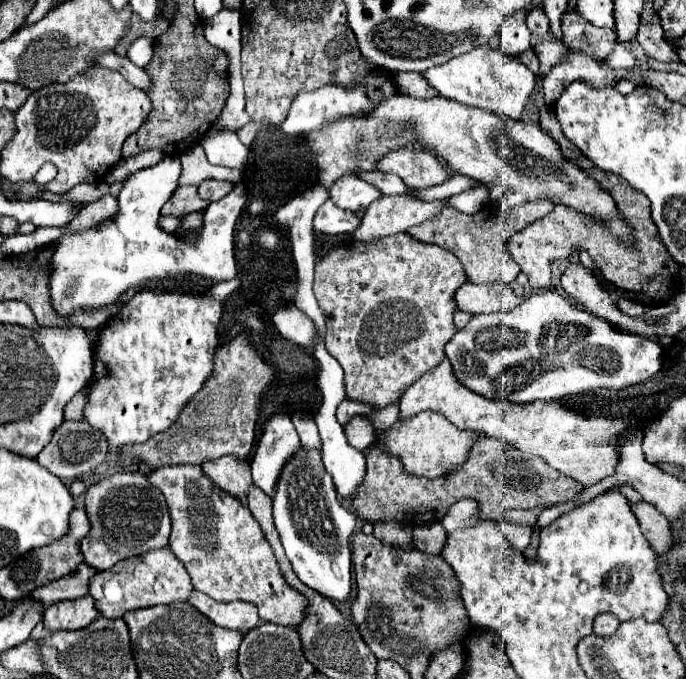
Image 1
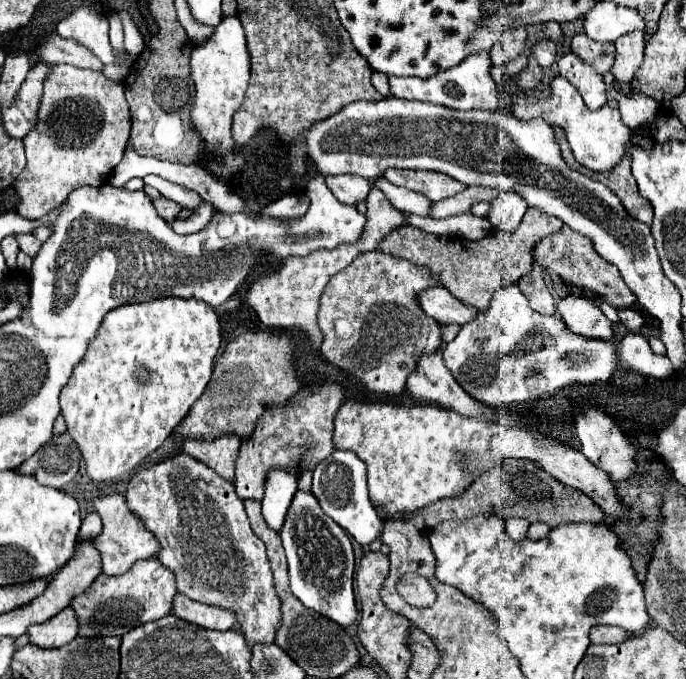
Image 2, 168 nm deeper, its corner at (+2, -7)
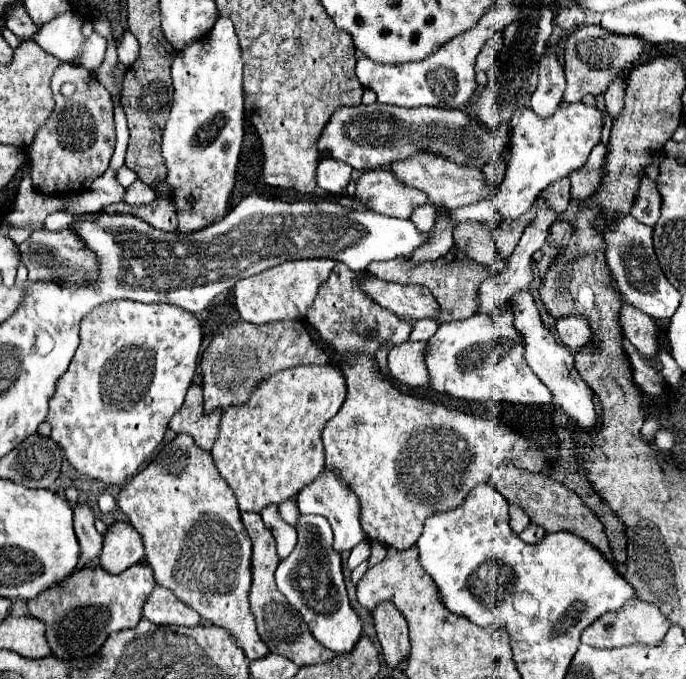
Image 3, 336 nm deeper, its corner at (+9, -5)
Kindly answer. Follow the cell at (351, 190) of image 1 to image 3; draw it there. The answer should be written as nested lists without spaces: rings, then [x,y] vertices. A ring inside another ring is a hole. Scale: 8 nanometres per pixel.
[[[322,159],[316,171],[318,187],[328,193],[346,193],[346,187],[352,177],[352,167],[348,163]]]

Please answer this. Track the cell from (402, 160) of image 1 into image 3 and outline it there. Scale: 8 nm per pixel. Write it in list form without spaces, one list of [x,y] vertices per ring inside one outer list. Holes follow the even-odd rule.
[[[418,153],[414,157],[410,157],[408,161],[396,161],[390,165],[394,177],[398,181],[402,181],[408,187],[420,189],[428,195],[428,203],[432,203],[434,207],[448,207],[448,209],[456,209],[462,205],[470,205],[476,203],[480,199],[492,199],[494,189],[488,187],[484,173],[480,169],[472,169],[472,167],[458,167],[452,165],[452,161],[444,159],[444,157],[436,157],[432,153]]]

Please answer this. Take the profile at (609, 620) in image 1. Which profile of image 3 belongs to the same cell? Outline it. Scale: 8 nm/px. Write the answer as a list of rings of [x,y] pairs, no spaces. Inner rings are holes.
[[[632,597],[632,601],[628,601],[628,605],[624,605],[624,609],[620,609],[616,613],[604,613],[604,617],[600,617],[596,623],[588,625],[582,631],[582,643],[590,645],[590,647],[620,647],[620,645],[630,645],[630,643],[658,643],[666,635],[668,629],[670,629],[670,621],[668,621],[668,617],[664,617],[660,613],[660,609],[656,605],[648,605],[648,603]]]

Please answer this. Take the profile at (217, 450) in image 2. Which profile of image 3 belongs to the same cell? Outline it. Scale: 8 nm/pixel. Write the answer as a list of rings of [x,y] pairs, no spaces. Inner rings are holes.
[[[192,385],[188,389],[184,405],[170,421],[170,429],[176,435],[180,435],[180,433],[192,435],[194,443],[204,451],[212,451],[212,447],[216,443],[218,425],[220,425],[220,411],[204,415],[202,387],[198,387],[198,385]]]

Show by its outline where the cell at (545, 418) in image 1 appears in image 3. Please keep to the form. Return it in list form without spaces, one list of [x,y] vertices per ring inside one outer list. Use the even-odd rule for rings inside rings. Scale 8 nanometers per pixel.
[[[408,341],[396,345],[388,353],[388,369],[394,379],[408,387],[426,387],[430,385],[430,375],[426,369],[426,343]]]

